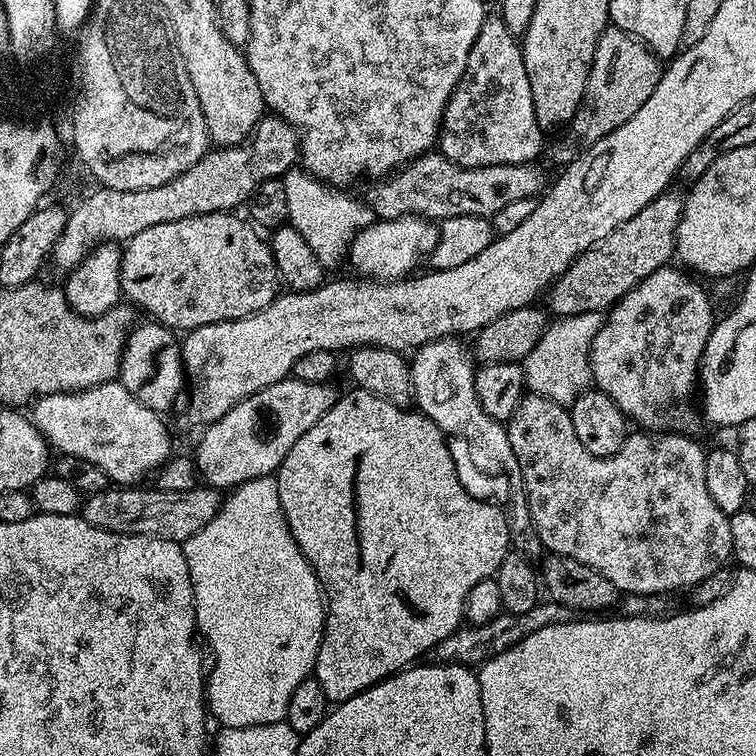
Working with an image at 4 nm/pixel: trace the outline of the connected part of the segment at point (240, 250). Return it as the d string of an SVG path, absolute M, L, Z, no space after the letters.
M211 212L178 219L177 222L166 222L152 226L134 239L127 241L121 255L120 287L121 293L135 306L146 310L157 323L178 332L189 332L198 326L210 325L214 322L237 320L240 317L248 317L252 313L260 312L267 308L279 295L281 279L277 274L277 266L274 262L271 245L260 238L261 233L249 222L245 222L234 212Z

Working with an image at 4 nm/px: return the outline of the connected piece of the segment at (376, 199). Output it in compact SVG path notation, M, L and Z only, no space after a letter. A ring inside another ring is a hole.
M439 151L424 155L403 168L377 179L368 188L366 203L381 220L397 220L403 216L423 216L433 222L459 216L492 217L502 206L518 202L518 198L536 198L545 191L544 172L539 163L503 164L467 168L450 162Z

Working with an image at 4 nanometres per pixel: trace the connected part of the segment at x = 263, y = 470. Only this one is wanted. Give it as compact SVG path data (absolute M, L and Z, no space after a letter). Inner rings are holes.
M295 378L279 380L238 402L222 418L207 425L194 451L199 479L209 488L231 490L259 476L271 476L290 454L290 446L334 406L338 392L331 383L315 384Z

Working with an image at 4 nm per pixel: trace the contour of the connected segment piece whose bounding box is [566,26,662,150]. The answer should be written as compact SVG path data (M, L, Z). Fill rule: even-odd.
M605 28L596 43L582 102L566 125L569 146L575 150L589 148L594 146L594 142L606 138L606 134L618 130L618 126L630 122L630 118L634 118L634 114L638 114L638 109L646 103L646 98L654 94L661 71L661 61L642 41L635 40L621 28Z

